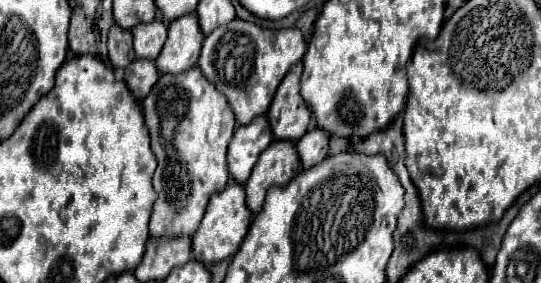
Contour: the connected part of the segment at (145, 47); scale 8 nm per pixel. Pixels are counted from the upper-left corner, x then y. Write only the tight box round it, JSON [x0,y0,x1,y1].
[131,21,167,59]

